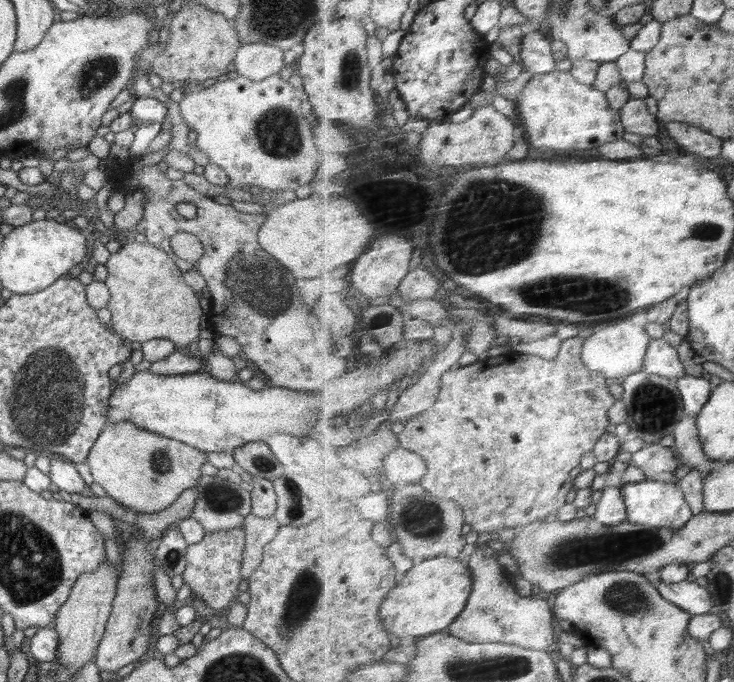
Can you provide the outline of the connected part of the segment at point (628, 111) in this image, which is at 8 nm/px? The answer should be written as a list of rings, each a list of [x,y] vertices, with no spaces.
[[[632,98],[621,109],[621,113],[627,132],[639,134],[642,137],[657,136],[660,132],[660,118],[650,114],[646,99]]]

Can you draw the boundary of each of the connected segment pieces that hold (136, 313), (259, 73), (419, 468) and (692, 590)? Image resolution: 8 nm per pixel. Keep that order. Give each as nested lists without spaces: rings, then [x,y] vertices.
[[[127,241],[116,254],[110,256],[105,266],[108,269],[105,284],[110,292],[110,302],[105,308],[112,313],[110,323],[119,337],[140,343],[152,338],[167,338],[175,344],[176,350],[186,350],[191,342],[198,339],[201,332],[200,319],[203,316],[199,299],[196,292],[185,284],[183,272],[174,265],[166,252],[150,245],[149,242]]]
[[[264,42],[241,44],[233,63],[238,75],[254,82],[274,74],[290,74],[283,60],[283,50]]]
[[[397,446],[384,460],[385,474],[388,476],[387,486],[392,484],[420,483],[428,474],[427,460],[417,452]]]
[[[659,575],[654,576],[656,586],[667,599],[681,606],[694,615],[712,613],[715,608],[713,595],[708,587],[700,586],[696,582],[682,581],[668,584]]]

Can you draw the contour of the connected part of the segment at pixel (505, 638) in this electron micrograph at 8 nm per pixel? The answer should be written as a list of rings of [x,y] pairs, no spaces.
[[[492,546],[479,548],[470,559],[474,573],[475,587],[469,604],[464,613],[448,632],[462,640],[476,643],[510,643],[531,649],[547,650],[556,645],[554,636],[554,615],[552,606],[546,596],[527,597],[518,592],[517,586],[511,581],[511,575],[498,558]]]

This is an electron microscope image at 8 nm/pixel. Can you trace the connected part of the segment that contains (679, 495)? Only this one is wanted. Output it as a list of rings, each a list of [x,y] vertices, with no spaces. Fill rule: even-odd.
[[[646,478],[642,482],[623,483],[629,520],[632,523],[652,524],[654,527],[670,527],[680,530],[695,517],[692,505],[687,501],[686,493],[678,488],[676,482],[657,481]]]

